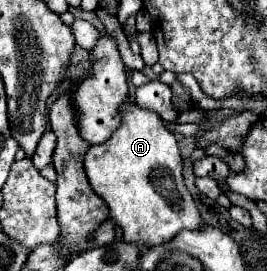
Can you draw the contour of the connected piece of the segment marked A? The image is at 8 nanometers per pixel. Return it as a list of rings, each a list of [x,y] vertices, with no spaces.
[[[133,99],[125,101],[119,107],[119,113],[121,113],[121,125],[117,127],[117,131],[105,143],[89,147],[83,159],[83,167],[93,191],[109,205],[111,217],[123,229],[123,239],[131,243],[141,243],[143,247],[149,249],[153,245],[171,241],[185,227],[197,229],[201,225],[201,215],[195,209],[193,197],[185,189],[181,175],[183,163],[173,133],[165,127],[163,119],[155,111],[139,107]]]

